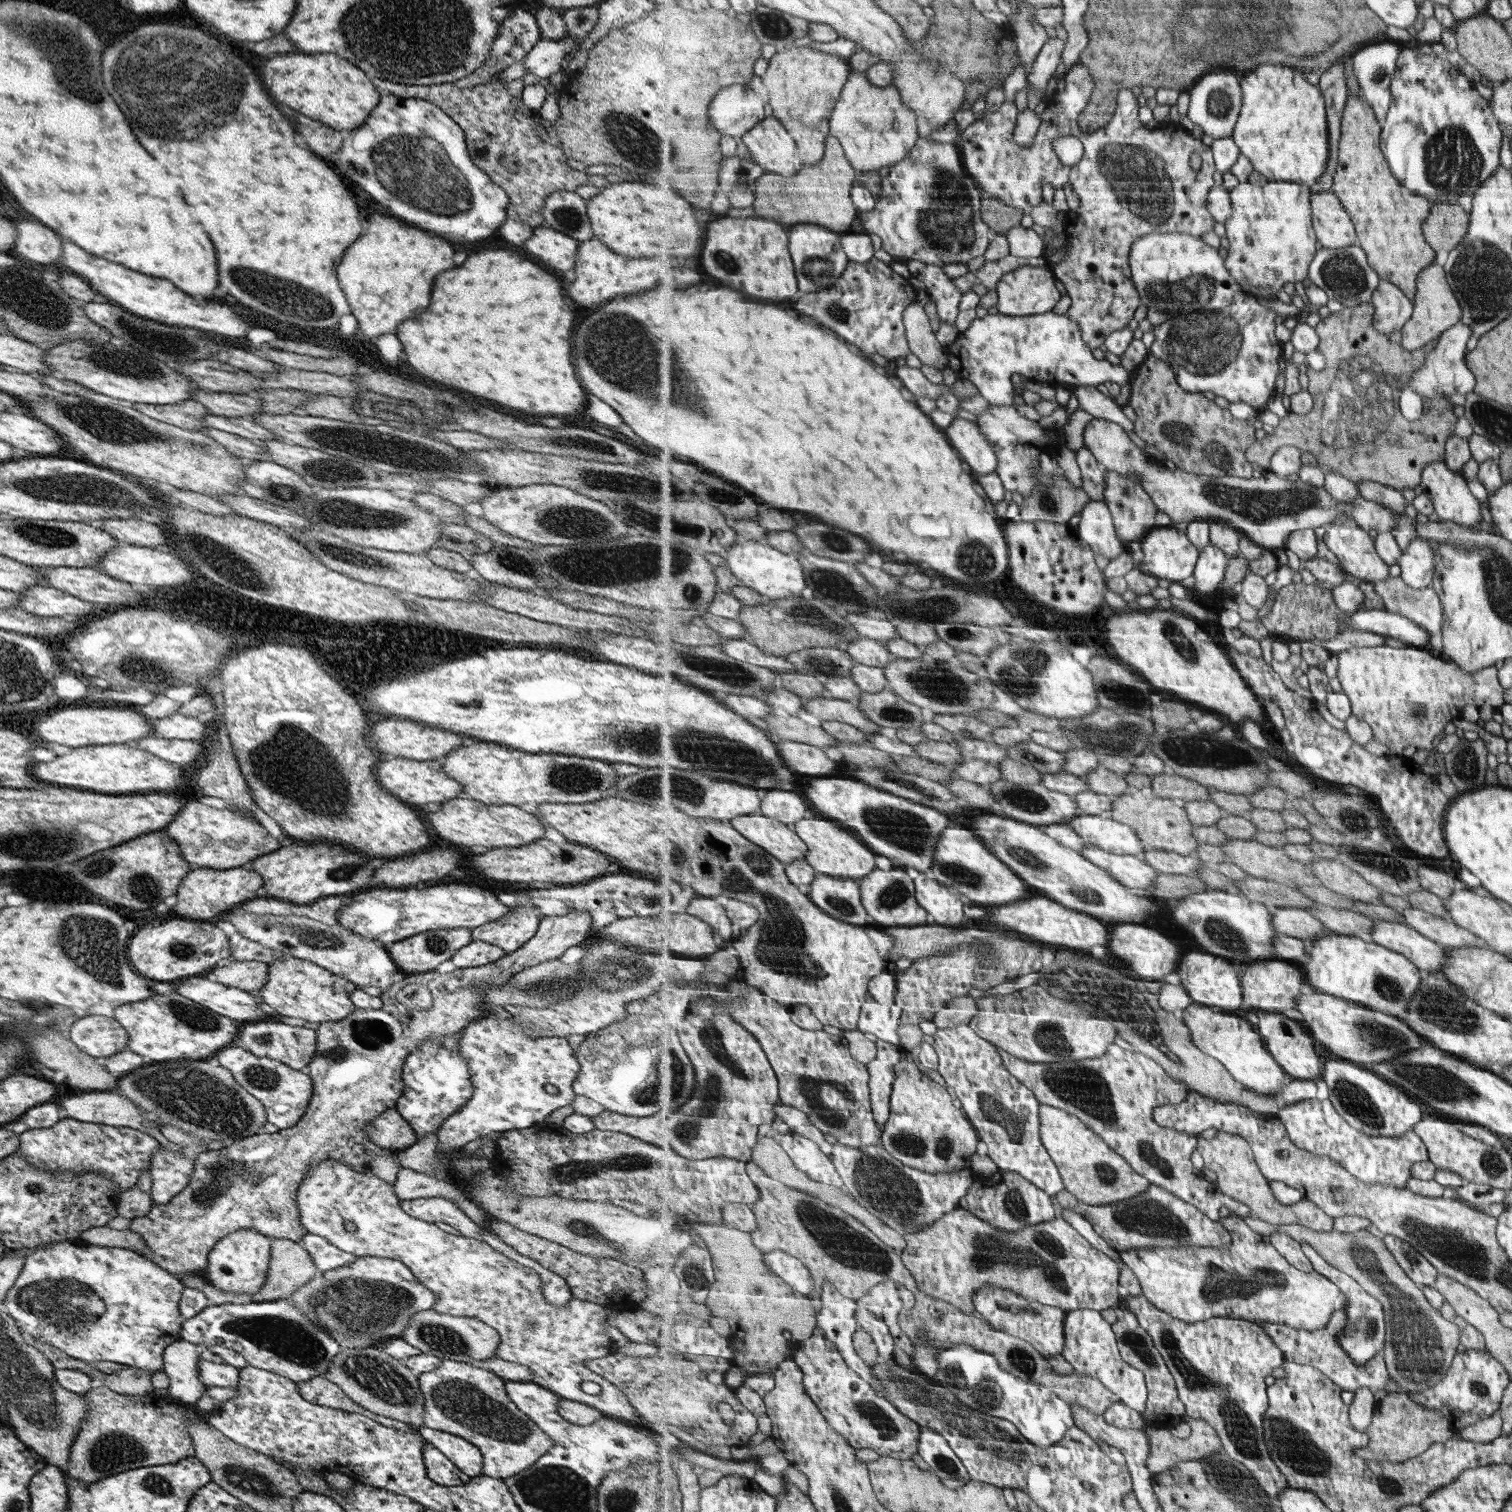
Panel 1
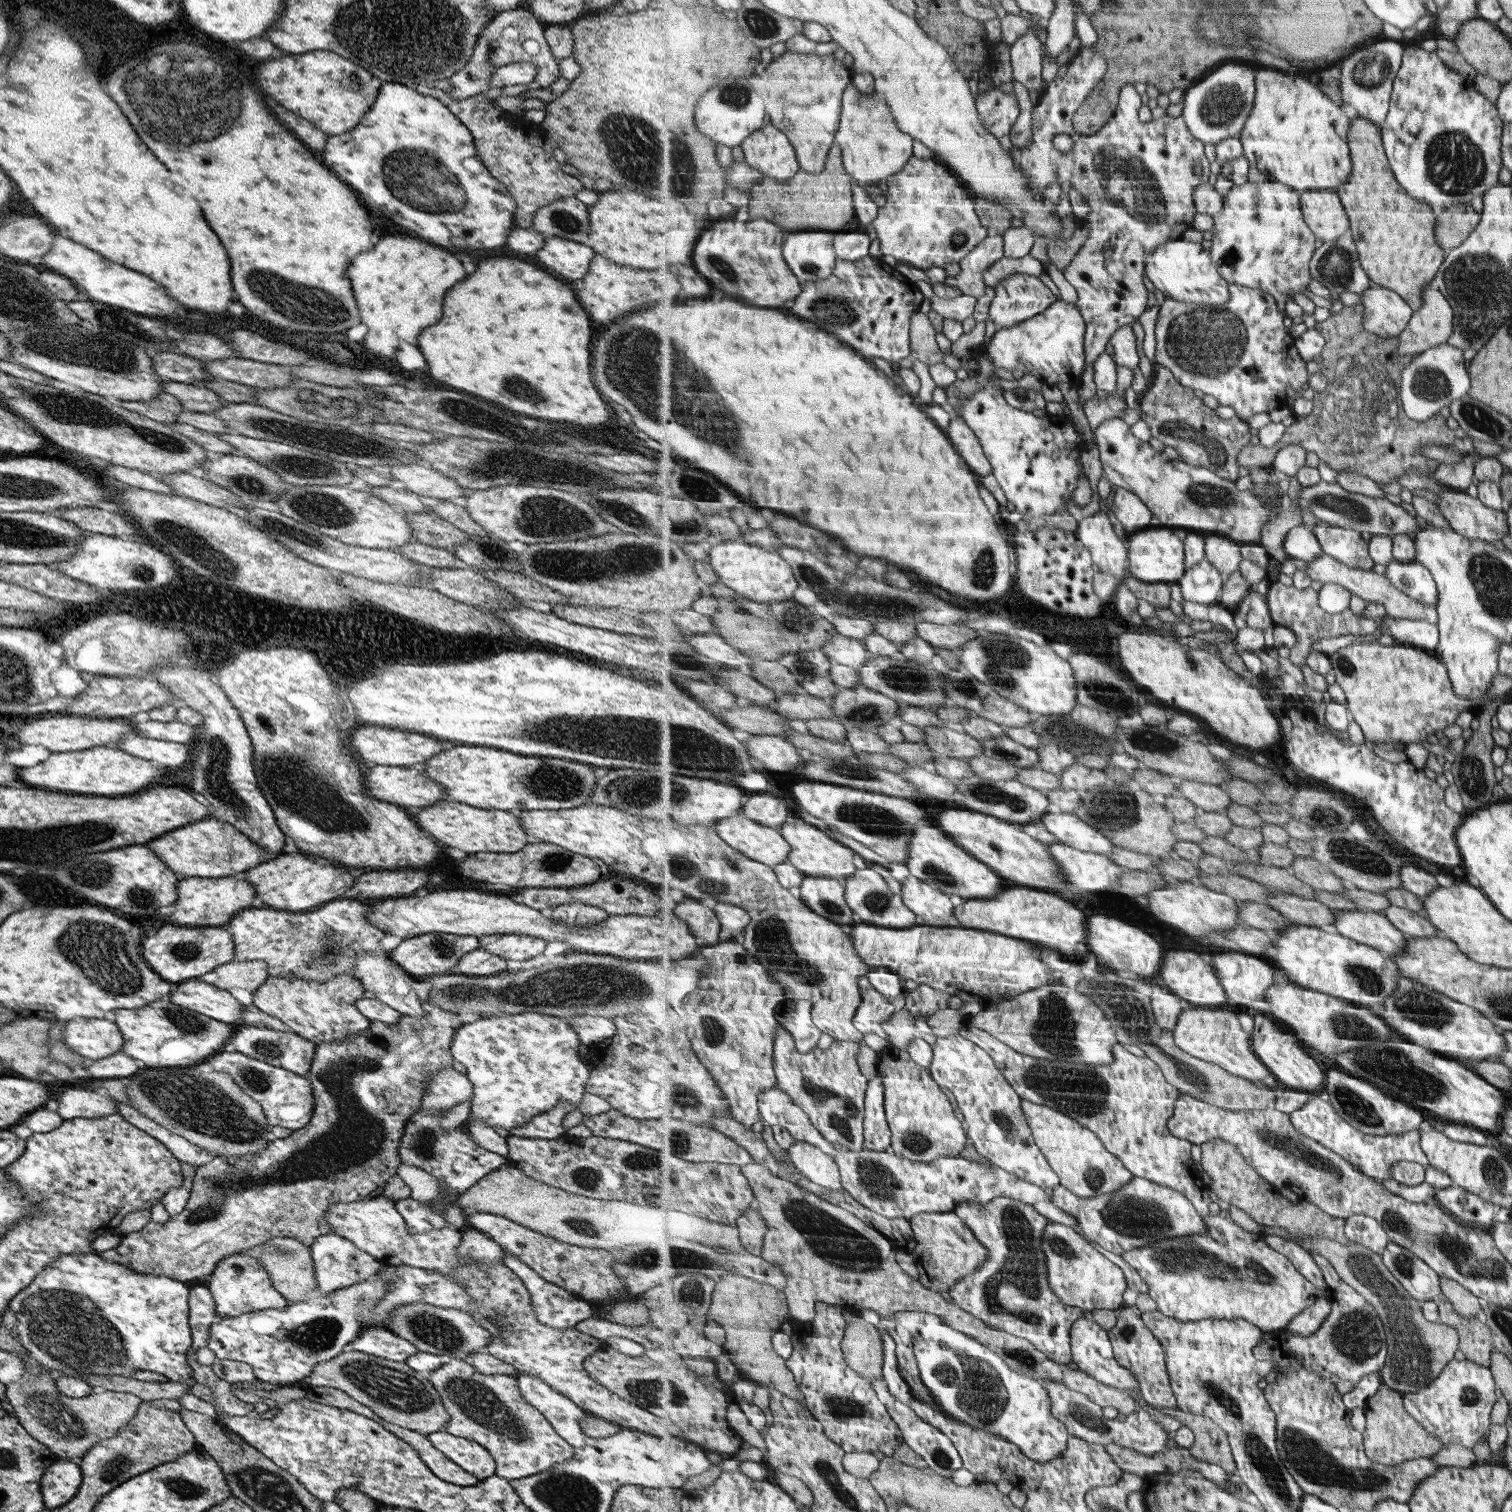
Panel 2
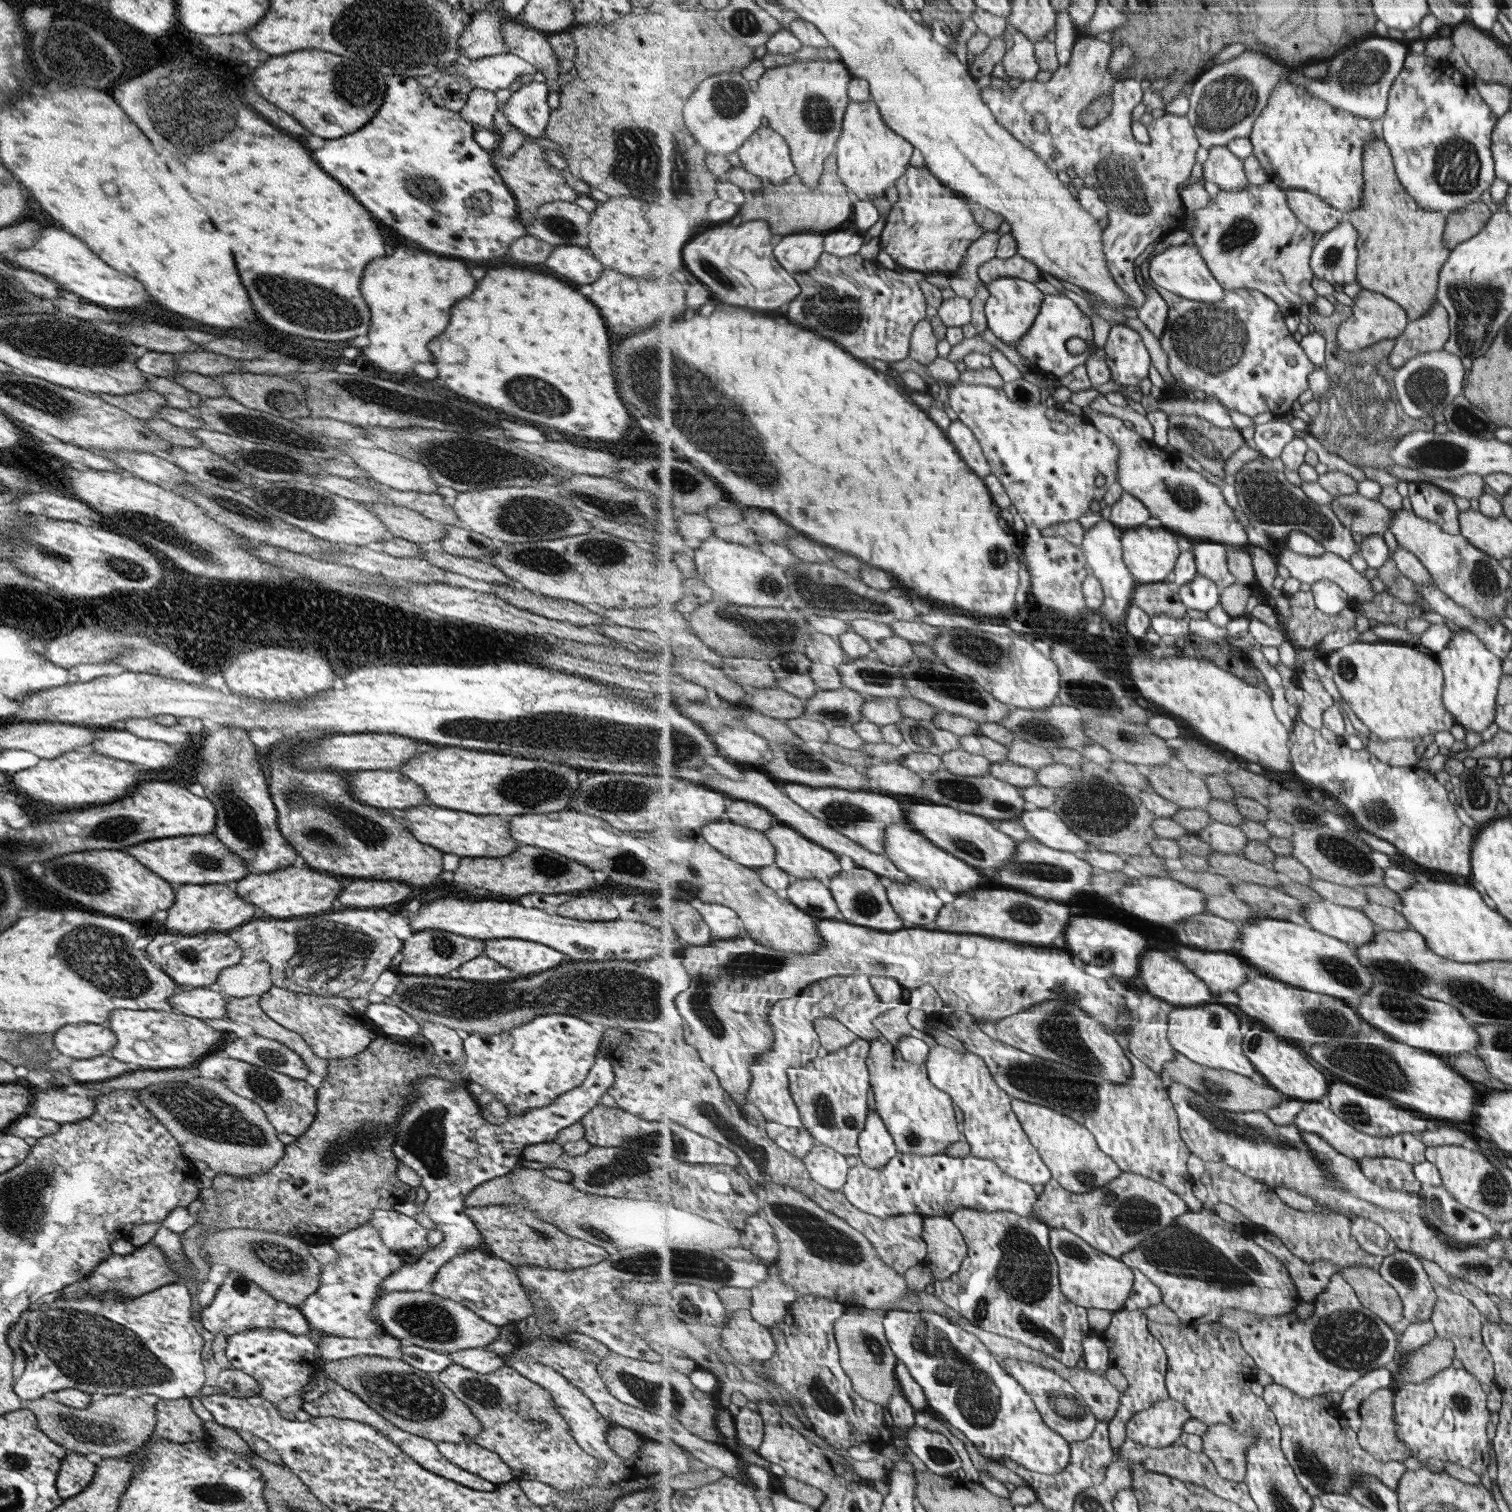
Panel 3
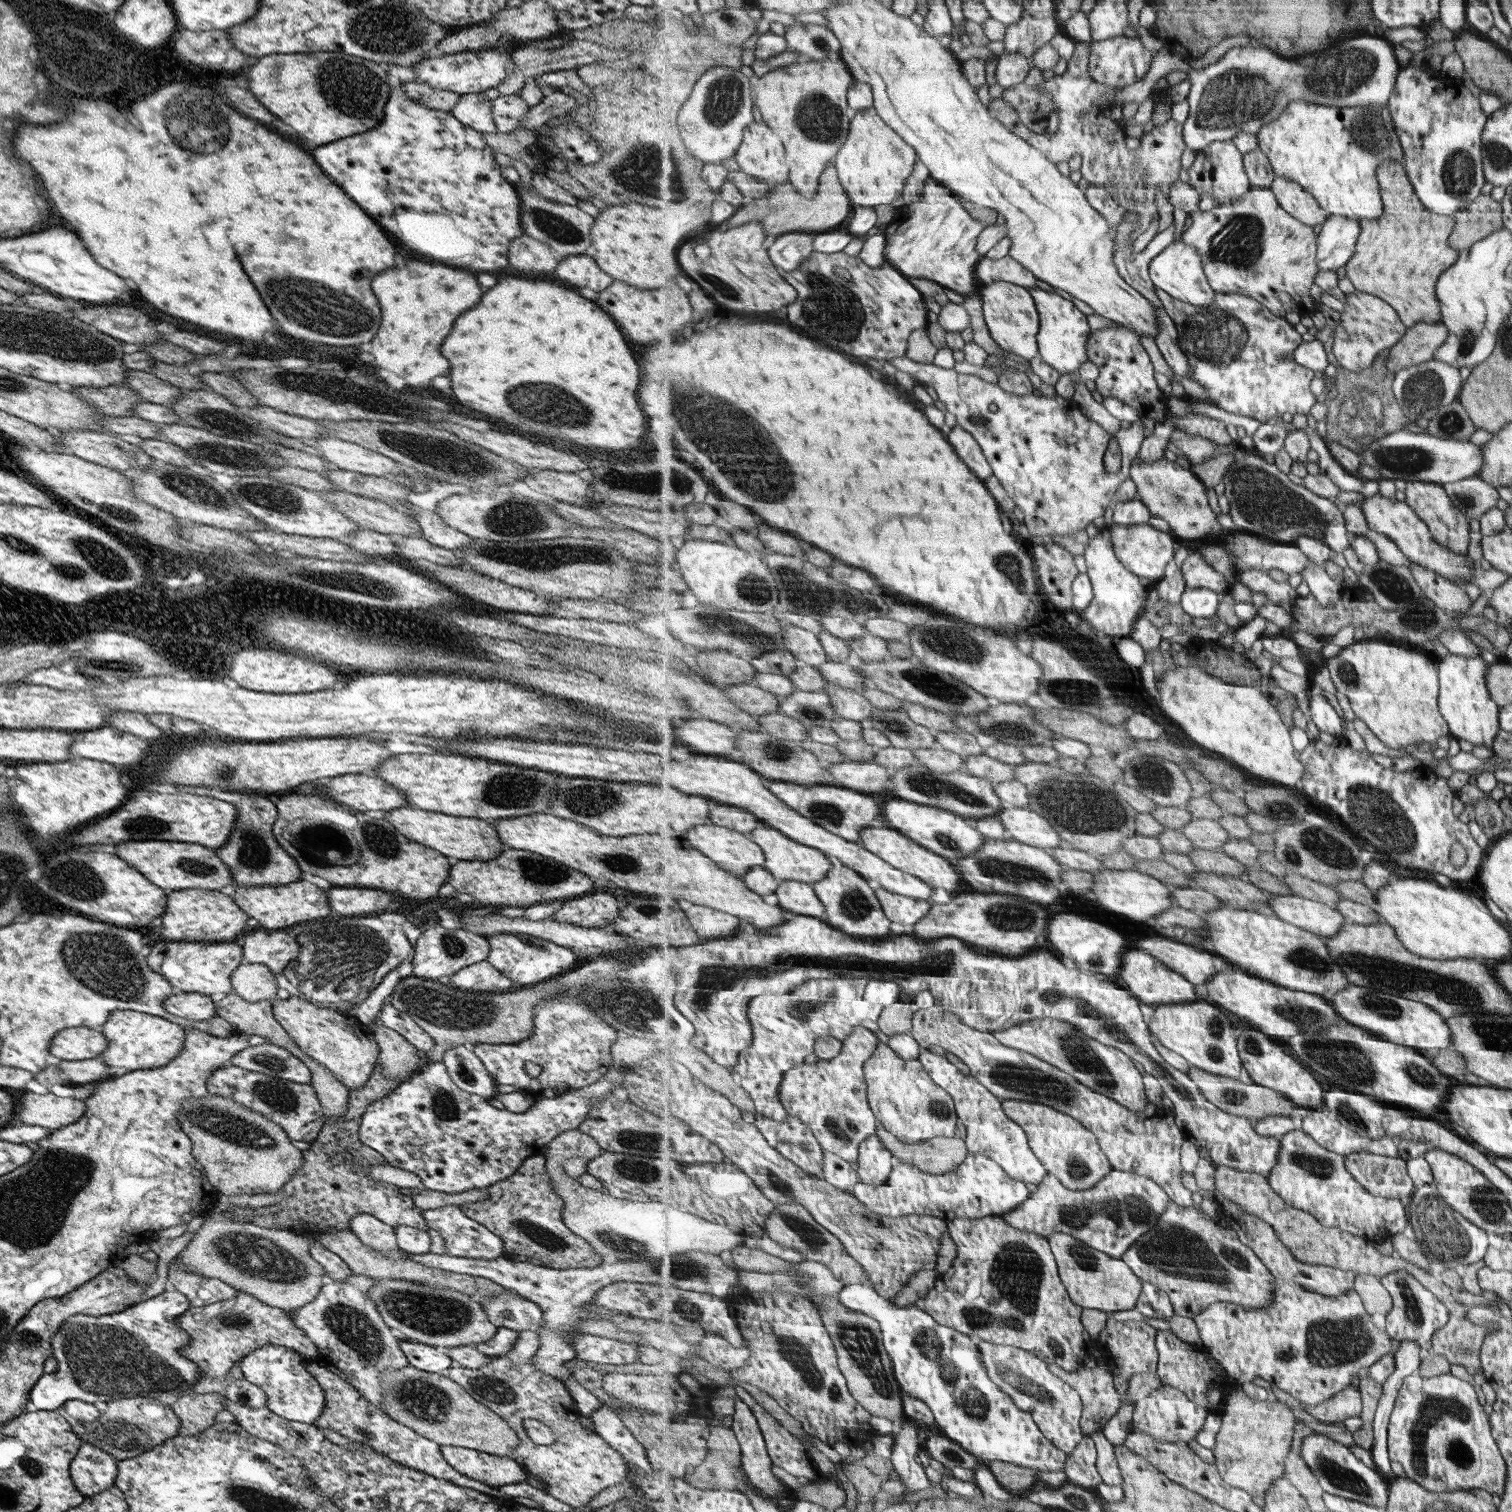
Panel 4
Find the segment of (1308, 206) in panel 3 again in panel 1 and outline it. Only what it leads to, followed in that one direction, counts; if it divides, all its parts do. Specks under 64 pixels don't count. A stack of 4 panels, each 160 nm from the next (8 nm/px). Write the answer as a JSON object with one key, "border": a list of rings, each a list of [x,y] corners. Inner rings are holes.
{"border":[[[1333,191],[1312,195],[1311,201],[1320,246],[1337,249],[1359,244],[1356,224]]]}

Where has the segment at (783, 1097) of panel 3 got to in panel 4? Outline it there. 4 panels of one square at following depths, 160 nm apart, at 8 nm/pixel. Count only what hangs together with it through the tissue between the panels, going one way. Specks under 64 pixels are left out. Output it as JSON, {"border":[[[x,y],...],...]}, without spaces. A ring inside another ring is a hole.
{"border":[[[849,977],[812,979],[800,984],[791,994],[766,993],[750,1000],[754,1041],[748,1050],[741,1051],[740,1062],[733,1072],[740,1076],[743,1089],[753,1099],[756,1114],[778,1122],[790,1116],[779,1098],[781,1082],[788,1070],[816,1052],[818,1038],[833,1036],[844,1041],[859,1026],[879,1032],[878,1020],[885,1007],[865,996],[868,982]]]}

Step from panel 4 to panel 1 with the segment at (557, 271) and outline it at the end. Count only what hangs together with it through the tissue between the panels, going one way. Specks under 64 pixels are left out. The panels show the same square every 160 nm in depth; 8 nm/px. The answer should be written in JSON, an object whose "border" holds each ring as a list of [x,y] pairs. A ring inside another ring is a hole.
{"border":[[[544,224],[531,229],[532,235],[521,246],[523,250],[555,270],[565,272],[573,268],[577,240]]]}

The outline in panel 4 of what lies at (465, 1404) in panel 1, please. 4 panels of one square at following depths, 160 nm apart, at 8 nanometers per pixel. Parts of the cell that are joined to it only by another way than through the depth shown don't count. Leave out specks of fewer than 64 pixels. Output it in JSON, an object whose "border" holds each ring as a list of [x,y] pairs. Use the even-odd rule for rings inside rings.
{"border":[[[529,1329],[522,1330],[518,1333],[517,1340],[513,1348],[501,1357],[491,1357],[489,1361],[481,1368],[463,1368],[456,1365],[446,1368],[439,1373],[450,1378],[455,1384],[460,1384],[465,1392],[469,1392],[475,1400],[480,1401],[483,1406],[492,1410],[497,1416],[504,1420],[508,1427],[514,1432],[518,1438],[518,1443],[512,1450],[512,1459],[527,1474],[536,1476],[541,1482],[546,1484],[545,1492],[549,1496],[553,1496],[559,1502],[565,1502],[572,1508],[586,1505],[591,1498],[595,1498],[601,1490],[605,1490],[608,1486],[613,1486],[623,1480],[627,1470],[627,1464],[623,1457],[613,1450],[599,1435],[584,1429],[578,1422],[581,1417],[575,1409],[571,1396],[569,1395],[563,1383],[556,1378],[550,1378],[546,1374],[542,1374],[531,1365],[533,1353],[537,1350],[539,1341],[538,1336]],[[533,1419],[542,1422],[552,1434],[554,1441],[548,1445],[540,1445],[530,1441],[525,1434],[522,1420]]]}

